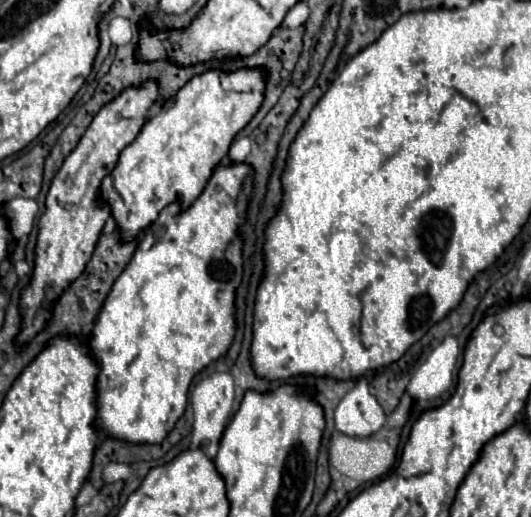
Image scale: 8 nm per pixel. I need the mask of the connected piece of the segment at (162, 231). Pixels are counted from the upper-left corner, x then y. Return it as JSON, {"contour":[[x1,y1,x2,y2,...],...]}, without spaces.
{"contour":[[220,164,212,178,208,180,204,192,196,198,196,202,192,206,188,206,186,210,182,208,180,200,168,204,160,216,152,222,152,238,144,238,138,242,138,248,130,260,130,264,126,266,126,270,120,274,120,278,114,282,102,312,92,328,92,336,90,336,90,348,94,352,94,356,100,360,100,374,98,374,98,416,96,416,96,424,100,428,104,428,110,436,114,438,122,438,128,442,136,442,136,444,158,444,166,438,166,434,174,428,176,420,184,414,186,410,186,402,188,402,188,388,192,378,204,370,208,364,216,362,220,356,224,356,230,348,230,344,234,342,236,336,236,290,240,288,242,282,242,246,232,246,236,234,238,234,238,210,236,210,236,202,240,192,244,190,244,180,250,174,252,166,250,164]]}

